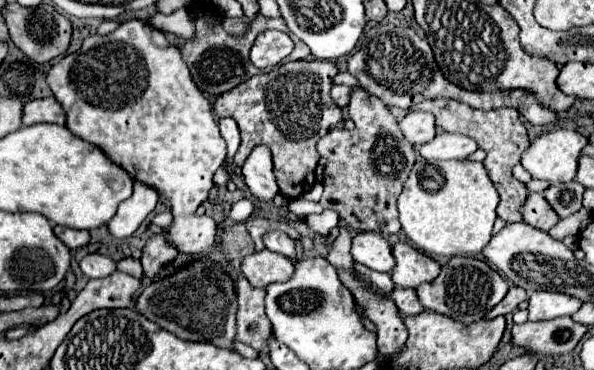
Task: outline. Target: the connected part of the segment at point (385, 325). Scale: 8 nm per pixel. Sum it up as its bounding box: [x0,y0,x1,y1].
[342,277,406,353]

